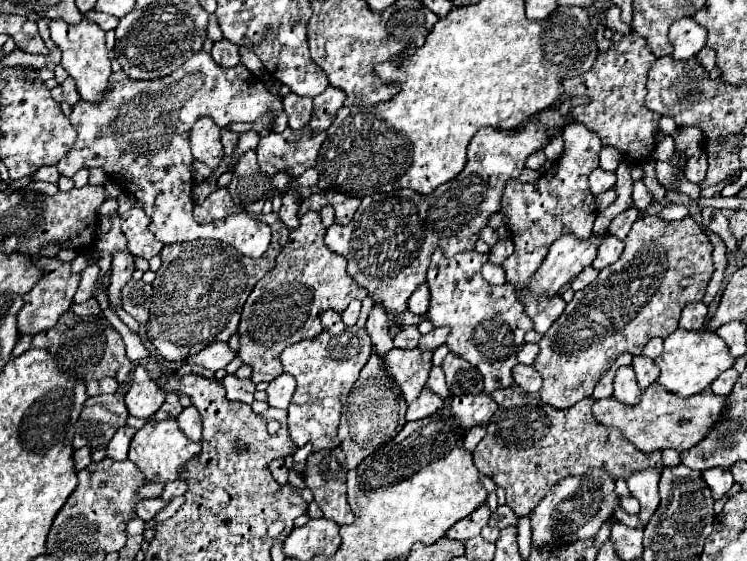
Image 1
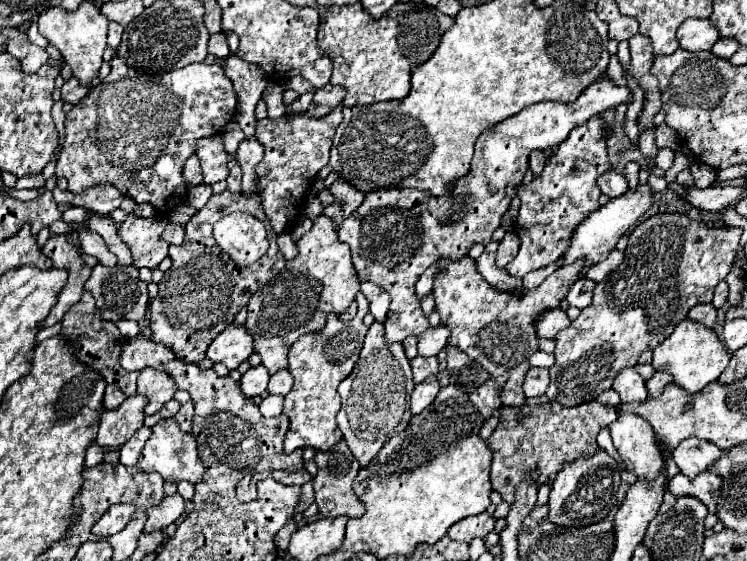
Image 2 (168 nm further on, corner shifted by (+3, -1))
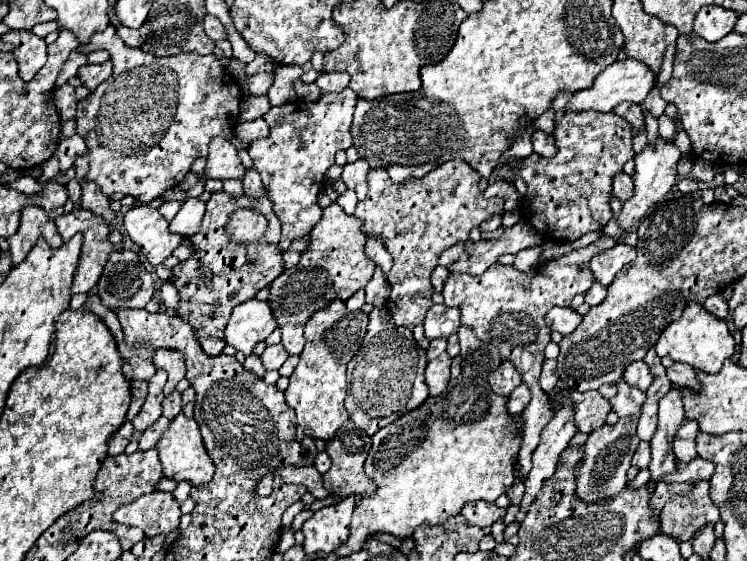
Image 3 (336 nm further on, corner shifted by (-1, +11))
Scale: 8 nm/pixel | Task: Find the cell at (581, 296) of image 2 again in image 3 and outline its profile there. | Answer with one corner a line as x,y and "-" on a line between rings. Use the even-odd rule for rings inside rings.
594,282
594,286
586,292
586,304
588,304
588,306
600,304
604,298
606,298
606,290
600,288
600,284
596,284
596,282

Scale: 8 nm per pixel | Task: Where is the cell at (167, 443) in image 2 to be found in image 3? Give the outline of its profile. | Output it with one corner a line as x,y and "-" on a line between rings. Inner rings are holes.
178,414
172,424
170,430
160,438
160,444
156,444
156,450
160,454
160,462
162,462
162,472
166,478
172,478
174,482
190,482
192,486
204,486
212,480
214,476
214,464
202,444
202,436
198,430
196,420
186,418
184,414

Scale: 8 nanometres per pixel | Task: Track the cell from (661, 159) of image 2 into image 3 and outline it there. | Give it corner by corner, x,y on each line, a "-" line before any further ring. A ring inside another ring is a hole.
662,114
662,116
658,118
658,122
660,122
660,136
664,136
664,138
674,138
674,134
676,134
676,122
674,122
674,118

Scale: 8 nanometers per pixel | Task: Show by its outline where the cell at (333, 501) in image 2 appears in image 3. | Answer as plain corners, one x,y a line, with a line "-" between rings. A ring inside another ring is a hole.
348,420
342,428
338,428
336,438
326,442
326,452
332,458
332,468
324,474
324,488
332,492
332,496
372,496
376,492
376,482
372,482
364,474
364,460
370,452
372,438
360,430
352,420

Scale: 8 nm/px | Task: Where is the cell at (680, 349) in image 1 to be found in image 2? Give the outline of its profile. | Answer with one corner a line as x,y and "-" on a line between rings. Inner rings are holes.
682,320
676,330
658,344
658,348
654,350
654,360
652,366
654,370
664,370
668,374
674,376
674,384
678,384
680,388
684,388
686,392
700,392
706,384
714,382
728,366
730,362
730,354
724,348
724,344
718,340
718,336
714,334
714,330
704,328
698,322
692,320

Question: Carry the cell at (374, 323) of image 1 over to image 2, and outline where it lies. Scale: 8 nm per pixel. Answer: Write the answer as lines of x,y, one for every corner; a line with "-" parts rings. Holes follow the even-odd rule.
362,282
362,294
368,300
370,314
374,316
374,320
384,322
388,314
388,304
390,304
390,296
384,292
384,288
370,284
370,282

